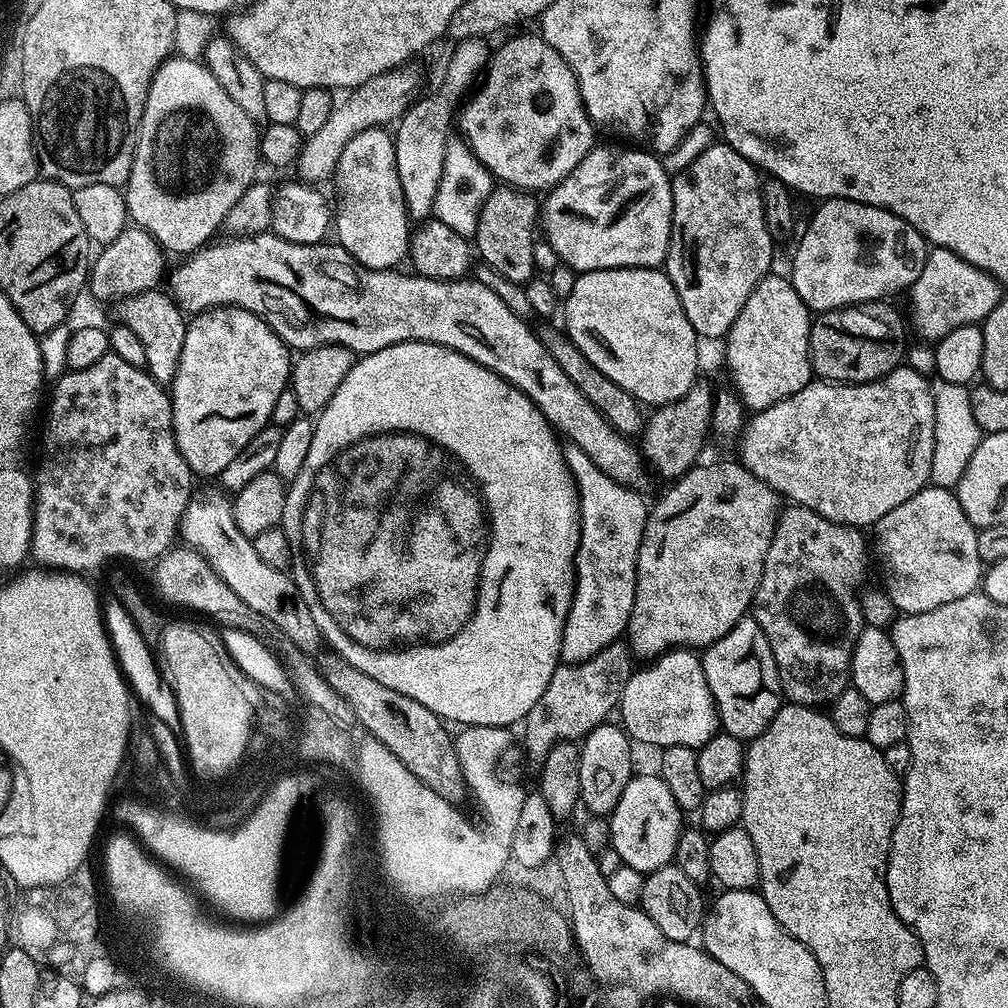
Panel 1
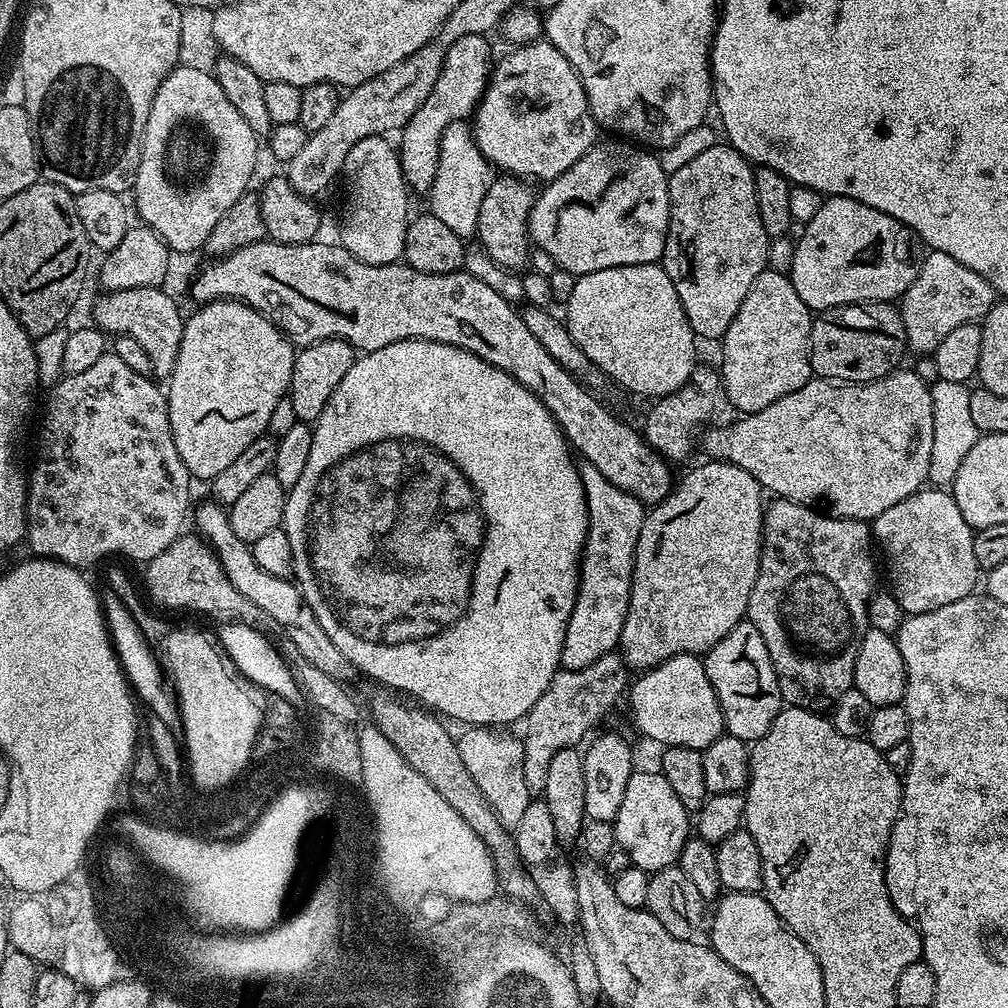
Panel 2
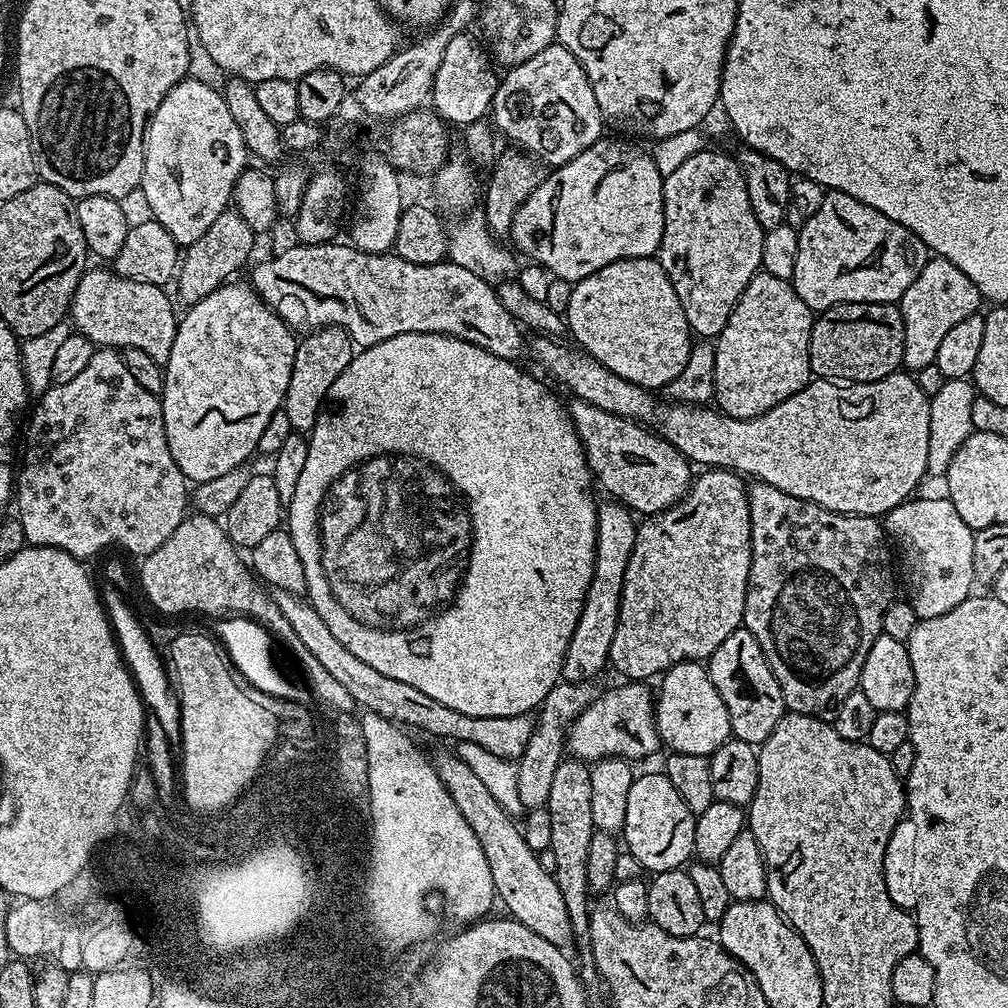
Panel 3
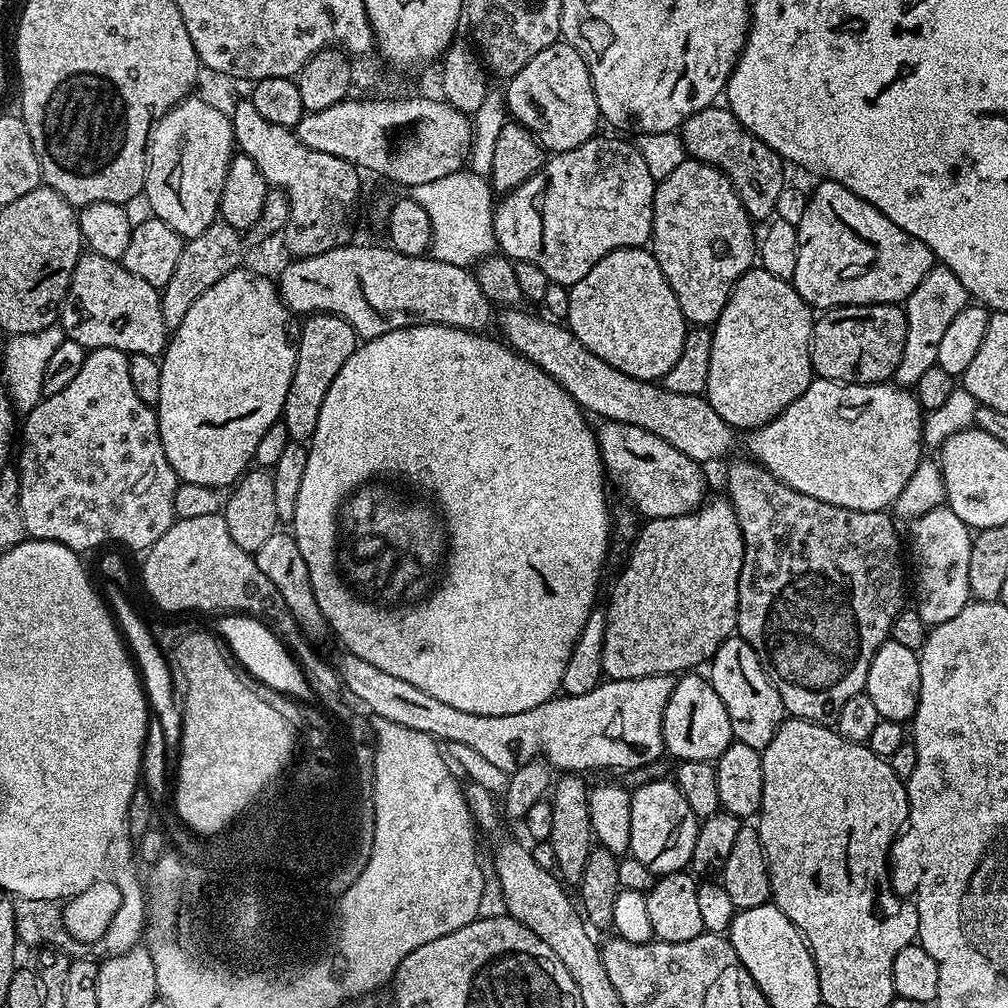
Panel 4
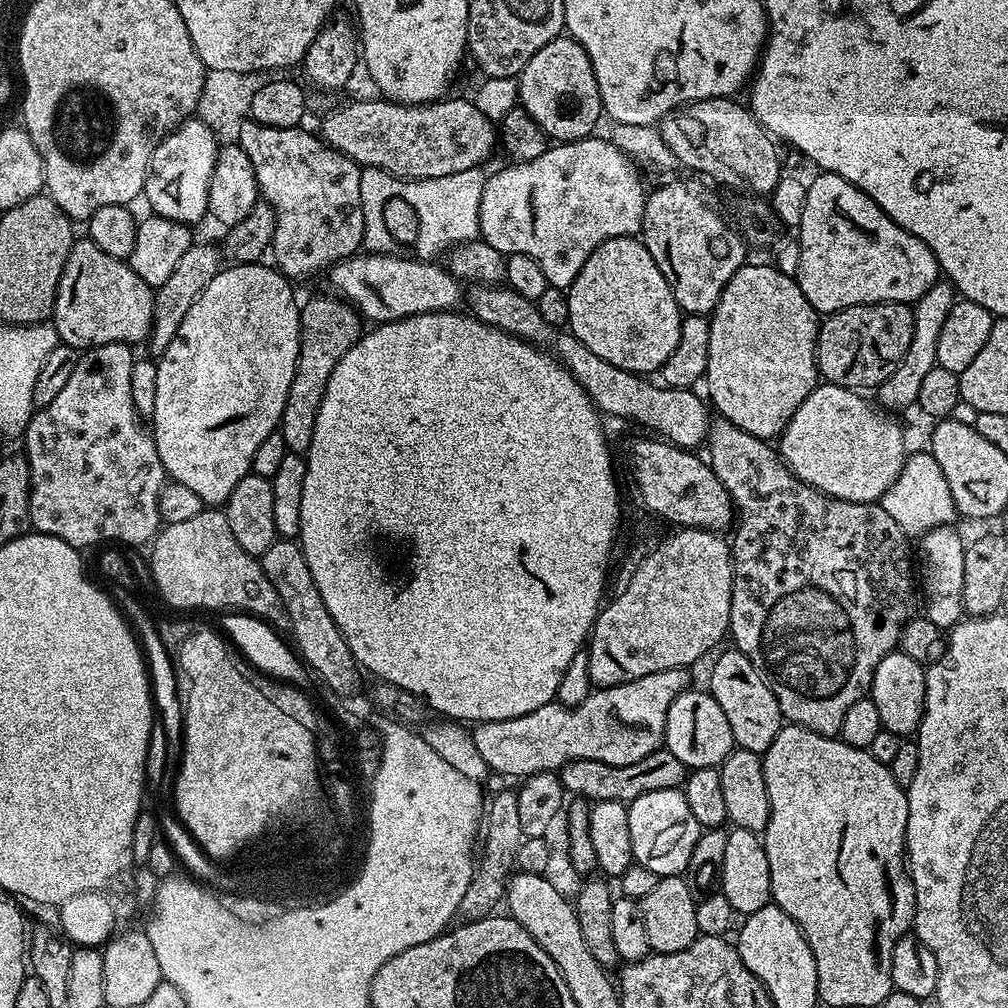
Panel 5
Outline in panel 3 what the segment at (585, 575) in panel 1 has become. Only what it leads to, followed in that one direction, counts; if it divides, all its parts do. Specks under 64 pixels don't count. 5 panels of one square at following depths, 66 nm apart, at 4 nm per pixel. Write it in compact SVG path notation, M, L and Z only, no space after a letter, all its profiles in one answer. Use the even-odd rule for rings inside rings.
M619 502L601 503L596 509L596 557L594 558L594 574L590 582L590 590L586 590L586 598L582 606L582 614L578 618L578 626L574 626L574 634L570 638L570 646L566 646L566 658L562 662L561 677L569 684L586 684L595 681L595 676L603 668L609 667L608 655L610 642L614 642L614 630L618 626L618 610L622 596L622 582L626 574L628 559L636 541L638 520L629 509Z

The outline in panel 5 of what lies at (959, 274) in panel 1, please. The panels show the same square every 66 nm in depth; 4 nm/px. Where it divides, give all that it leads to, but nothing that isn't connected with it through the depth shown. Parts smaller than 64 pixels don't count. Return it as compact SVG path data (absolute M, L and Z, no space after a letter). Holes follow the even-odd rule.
M938 282L922 294L922 298L916 301L912 308L914 318L914 338L910 338L910 346L906 349L906 354L902 362L898 362L898 370L886 378L878 389L880 395L879 403L885 409L897 410L896 408L912 408L918 398L918 389L921 388L926 374L931 368L937 367L938 358L938 334L942 334L942 325L946 323L946 317L950 315L950 310L956 304L958 293L951 284Z

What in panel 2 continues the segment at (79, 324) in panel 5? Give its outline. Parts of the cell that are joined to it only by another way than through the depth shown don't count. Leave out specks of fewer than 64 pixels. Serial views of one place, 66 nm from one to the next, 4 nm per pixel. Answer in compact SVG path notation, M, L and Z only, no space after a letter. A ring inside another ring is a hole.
M158 287L104 292L92 308L93 314L96 315L95 327L105 334L134 338L134 342L139 342L142 350L146 350L153 373L157 377L161 376L160 378L171 376L174 370L178 346L182 346L185 322L185 317L180 316L179 306L164 291L163 287Z

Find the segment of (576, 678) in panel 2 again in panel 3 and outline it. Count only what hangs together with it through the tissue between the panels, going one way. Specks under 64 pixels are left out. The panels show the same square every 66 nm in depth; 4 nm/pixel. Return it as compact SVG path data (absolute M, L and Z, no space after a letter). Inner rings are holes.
M561 682L554 685L550 694L546 694L543 704L538 709L532 733L524 747L524 753L515 761L517 768L518 797L524 810L542 808L550 798L550 782L554 778L554 770L566 756L566 733L572 726L572 721L586 710L586 706L594 698L593 685L569 684Z

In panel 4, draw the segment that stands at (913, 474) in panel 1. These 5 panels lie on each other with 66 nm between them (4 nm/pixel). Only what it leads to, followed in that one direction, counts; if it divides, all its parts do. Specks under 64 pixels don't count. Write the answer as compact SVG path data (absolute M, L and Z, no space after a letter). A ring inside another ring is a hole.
M520 306L503 309L498 316L501 332L499 335L518 355L525 356L527 360L534 362L534 366L546 370L546 374L550 374L550 378L554 378L554 382L558 382L558 386L562 386L562 390L566 390L566 394L570 394L577 406L585 413L593 412L594 415L601 416L599 419L604 422L613 420L619 424L642 426L642 430L650 430L650 434L658 434L662 442L670 442L674 450L682 450L686 458L694 458L701 462L720 460L731 450L737 433L717 414L714 406L710 406L710 402L703 395L674 394L651 380L630 378L622 374L622 370L610 366L610 362L602 362L598 354L586 350L586 346L582 346L582 342L572 333L571 328L555 319L545 318L543 315L535 316L532 312L523 312L524 310ZM816 378L782 414L745 436L748 436L744 440L747 455L786 486L810 494L818 502L830 502L830 506L882 512L895 505L898 494L910 482L910 474L918 470L922 459L920 448L924 444L924 416L915 395L895 382L839 384Z

